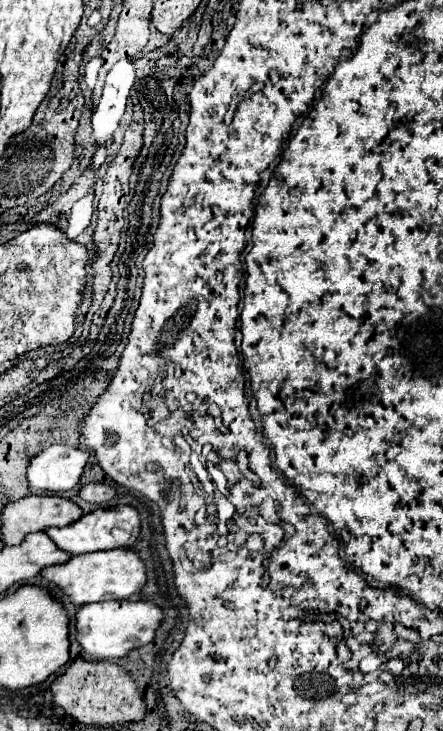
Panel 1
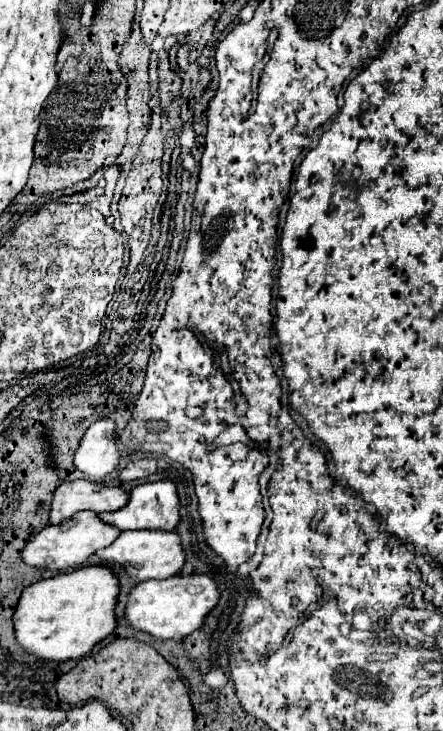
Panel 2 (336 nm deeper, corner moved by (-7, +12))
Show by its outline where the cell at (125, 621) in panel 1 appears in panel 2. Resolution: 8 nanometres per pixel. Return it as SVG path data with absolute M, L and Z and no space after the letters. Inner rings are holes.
M191 574L191 576L173 576L165 580L147 580L137 584L127 602L127 622L143 632L149 632L155 638L185 638L191 632L203 626L205 616L217 606L221 592L217 582L207 574Z

